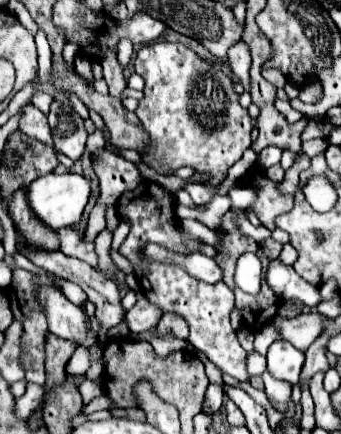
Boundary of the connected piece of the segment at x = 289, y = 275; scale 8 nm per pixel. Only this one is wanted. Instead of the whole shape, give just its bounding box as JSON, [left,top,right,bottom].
[266,260,320,308]

